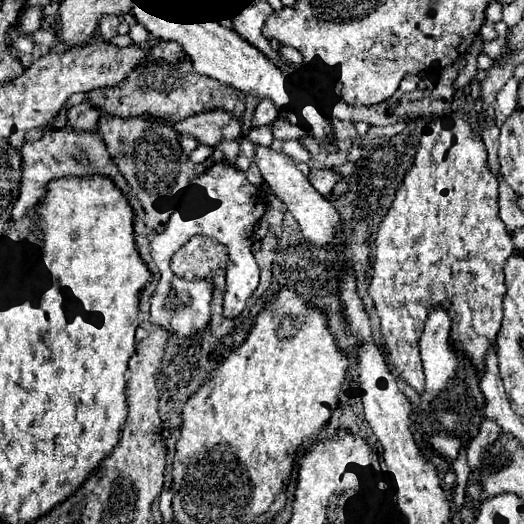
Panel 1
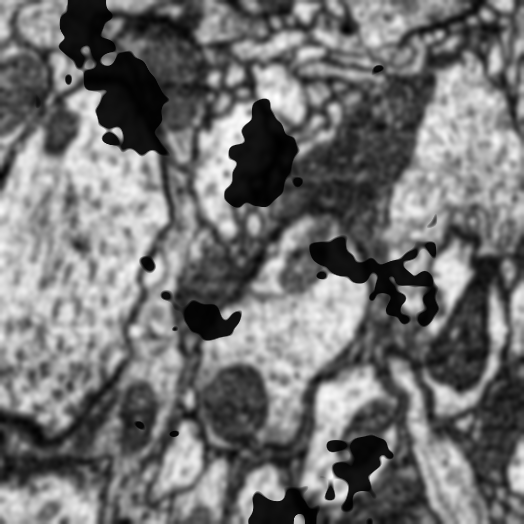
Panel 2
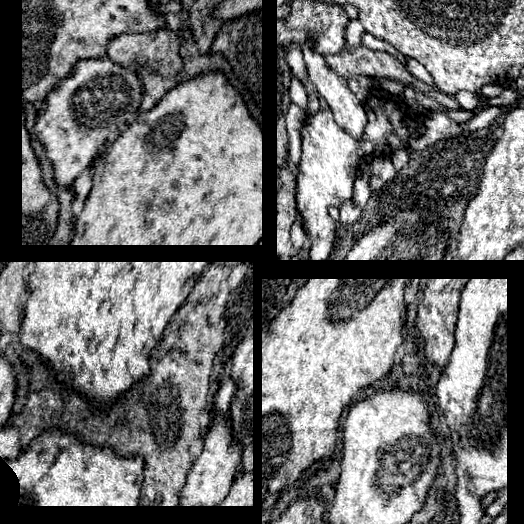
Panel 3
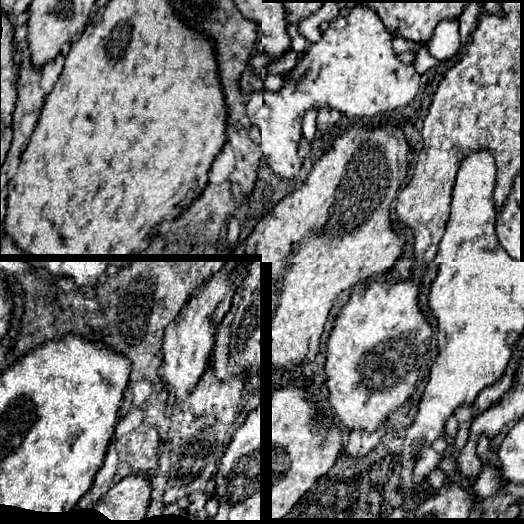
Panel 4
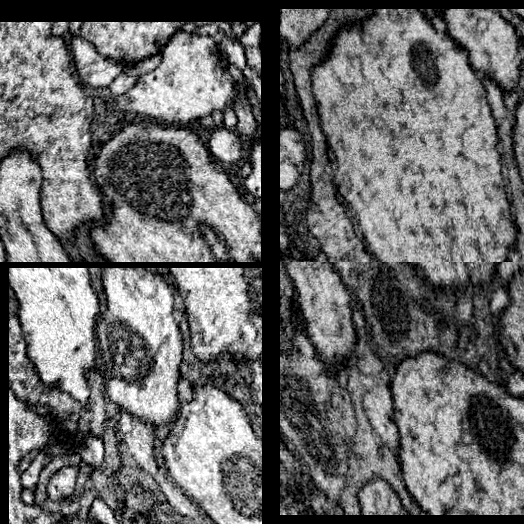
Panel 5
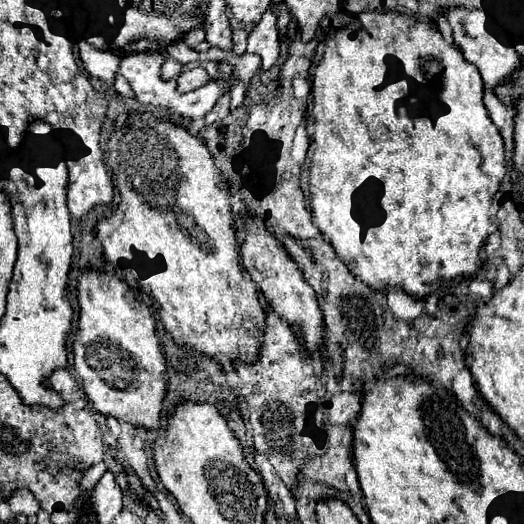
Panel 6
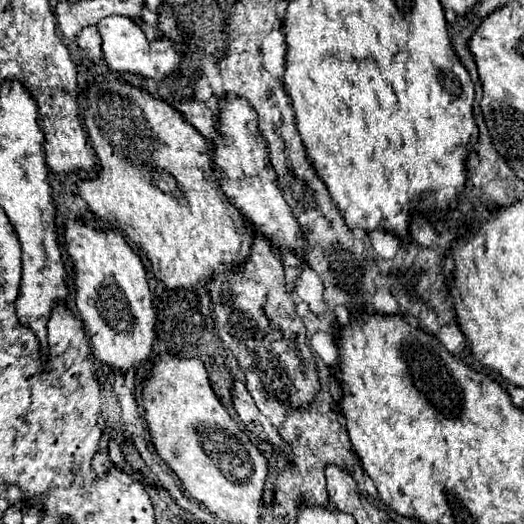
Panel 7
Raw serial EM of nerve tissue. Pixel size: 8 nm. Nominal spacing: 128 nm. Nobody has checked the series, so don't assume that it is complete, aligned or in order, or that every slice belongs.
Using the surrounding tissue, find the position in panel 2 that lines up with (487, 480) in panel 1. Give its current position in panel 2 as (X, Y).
(501, 421)

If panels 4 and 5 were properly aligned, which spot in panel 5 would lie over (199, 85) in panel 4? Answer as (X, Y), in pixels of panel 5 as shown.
(351, 127)

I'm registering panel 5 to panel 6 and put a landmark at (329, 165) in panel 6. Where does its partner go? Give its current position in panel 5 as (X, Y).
(348, 152)

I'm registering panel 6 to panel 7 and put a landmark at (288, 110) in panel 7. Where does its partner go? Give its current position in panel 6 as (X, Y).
(292, 137)

